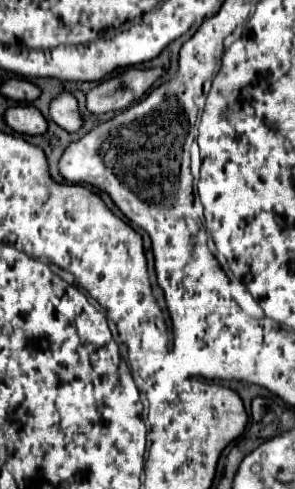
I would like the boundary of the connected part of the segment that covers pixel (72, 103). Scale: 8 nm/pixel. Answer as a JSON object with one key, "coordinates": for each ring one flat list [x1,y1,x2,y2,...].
{"coordinates":[[64,93,52,101,50,117,68,133,74,133,82,127,82,115,78,109,78,101,72,93]]}

